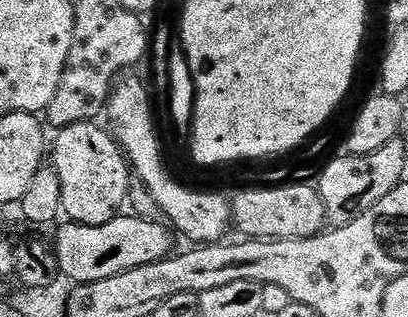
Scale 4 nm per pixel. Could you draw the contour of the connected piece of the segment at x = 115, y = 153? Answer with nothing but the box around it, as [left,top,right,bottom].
[51,123,131,226]

